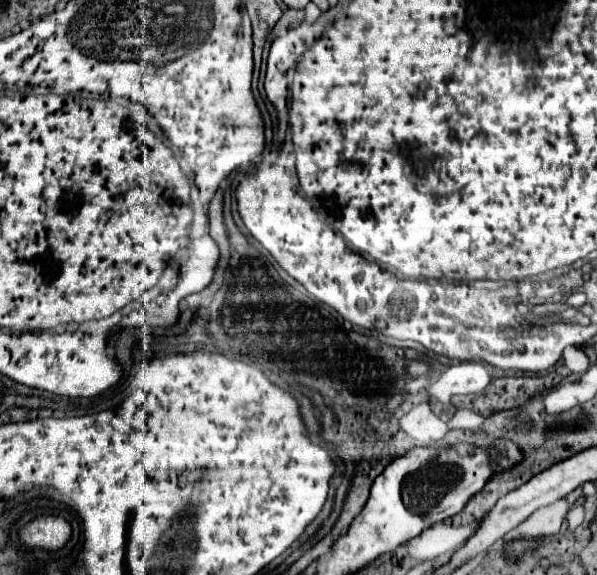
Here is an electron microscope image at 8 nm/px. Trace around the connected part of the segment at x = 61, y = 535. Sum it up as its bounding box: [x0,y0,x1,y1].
[19,517,71,549]

